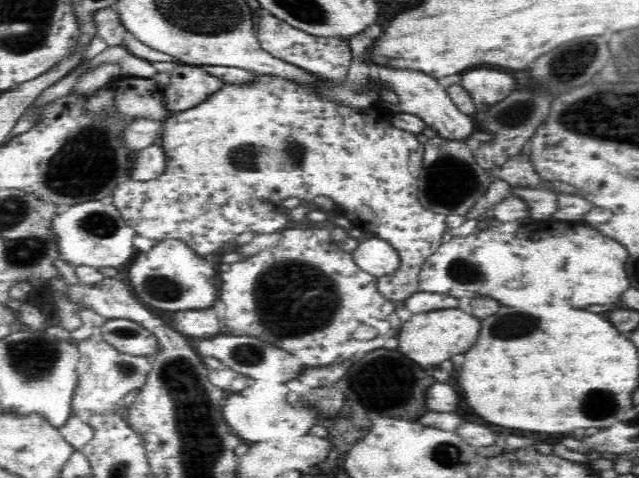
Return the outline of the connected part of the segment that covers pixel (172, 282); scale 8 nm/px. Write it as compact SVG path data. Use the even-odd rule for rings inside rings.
M178 239L157 241L149 251L138 251L128 266L128 285L144 305L164 311L206 309L218 299L216 269L186 243Z

